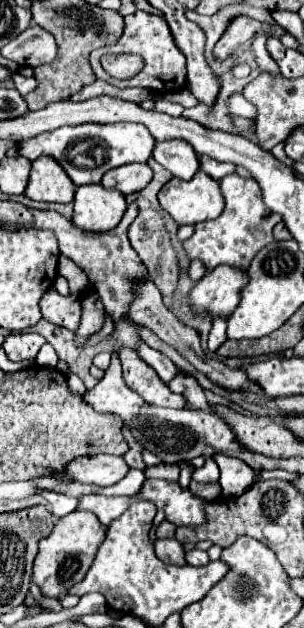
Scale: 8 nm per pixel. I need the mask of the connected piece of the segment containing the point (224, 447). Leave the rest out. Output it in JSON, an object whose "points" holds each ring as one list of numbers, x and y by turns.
{"points":[[112,352,112,362,104,378,92,390,84,394,84,402,100,414,118,416,124,422,124,426,132,430,132,436,146,450,150,450,162,462,168,462,168,464,174,464,178,460,194,460,196,456,214,456,218,452,226,456,246,454,246,450,236,444,236,438,232,436,232,430,224,424,224,420,220,420,218,416,212,416,208,410,170,410,170,408,160,408,140,400,140,396,124,384,120,358,116,352]]}

